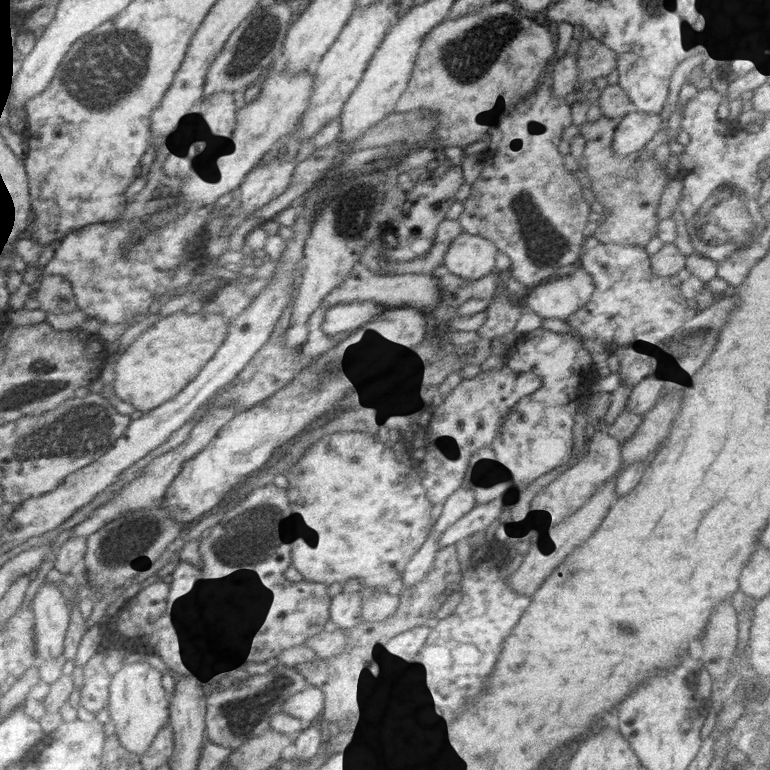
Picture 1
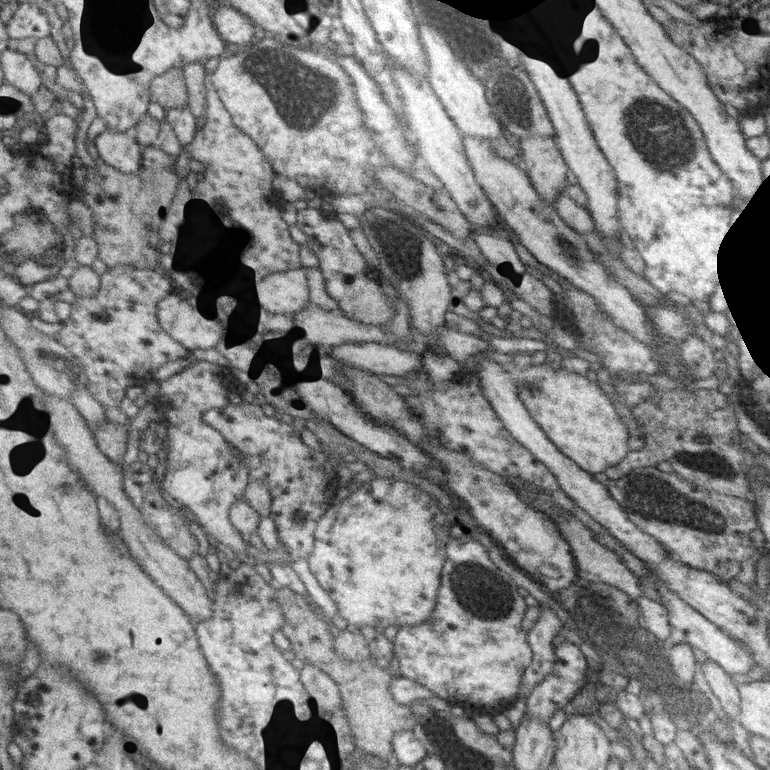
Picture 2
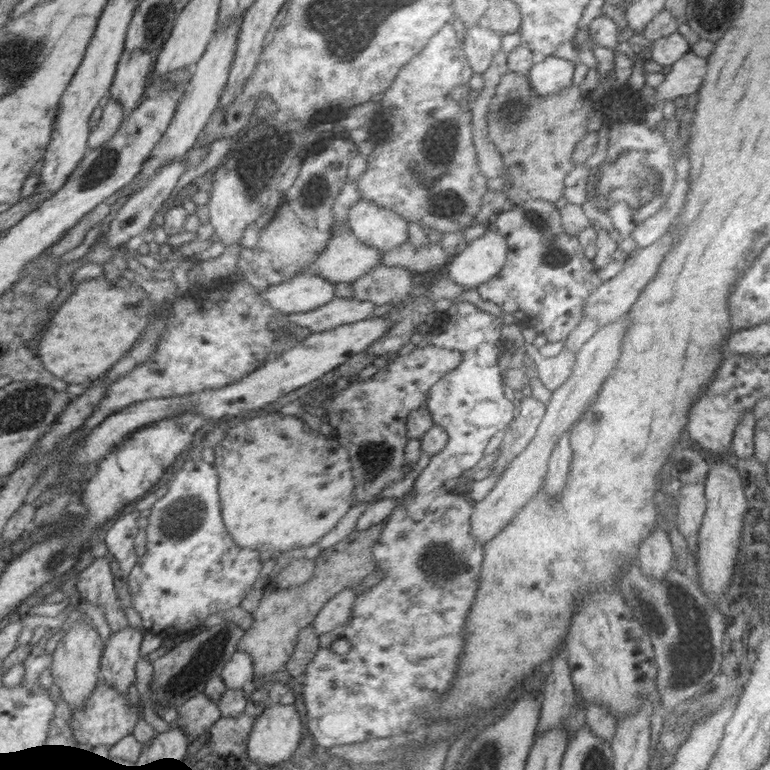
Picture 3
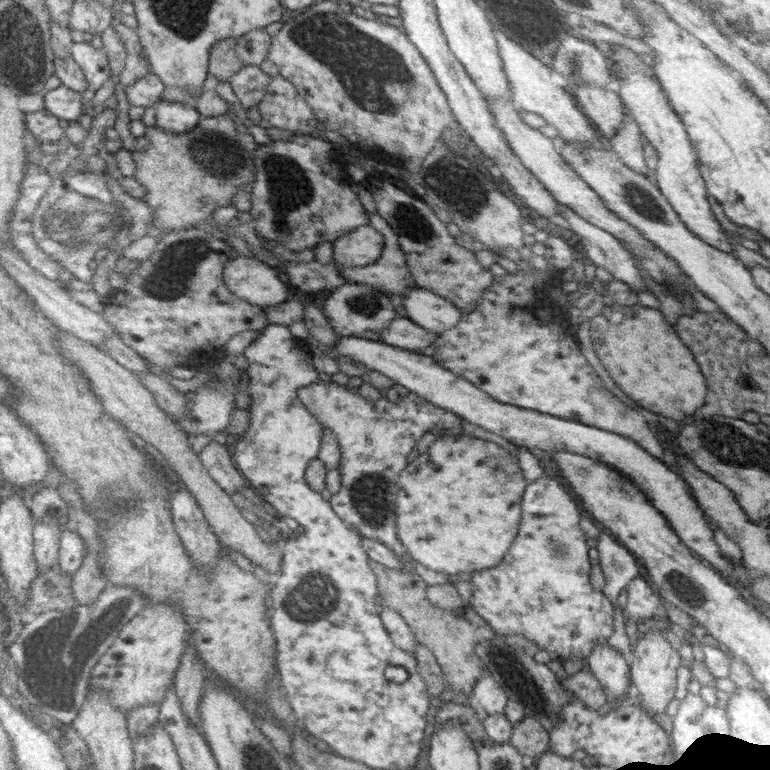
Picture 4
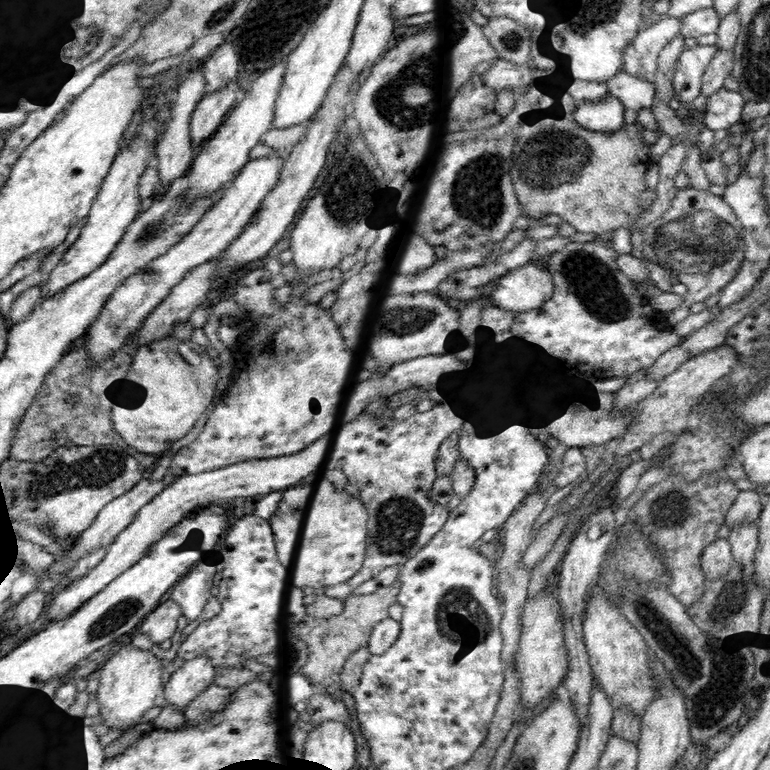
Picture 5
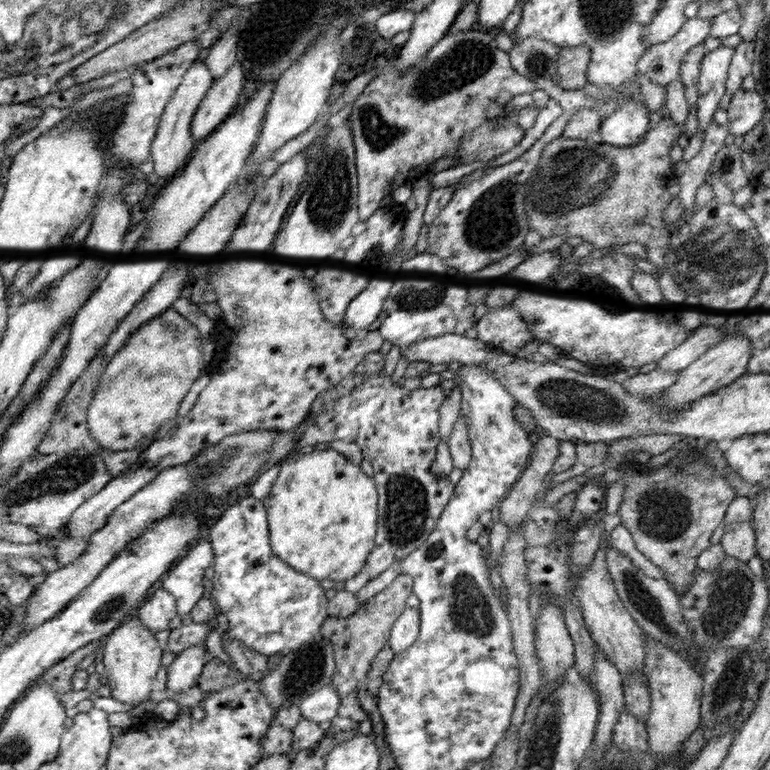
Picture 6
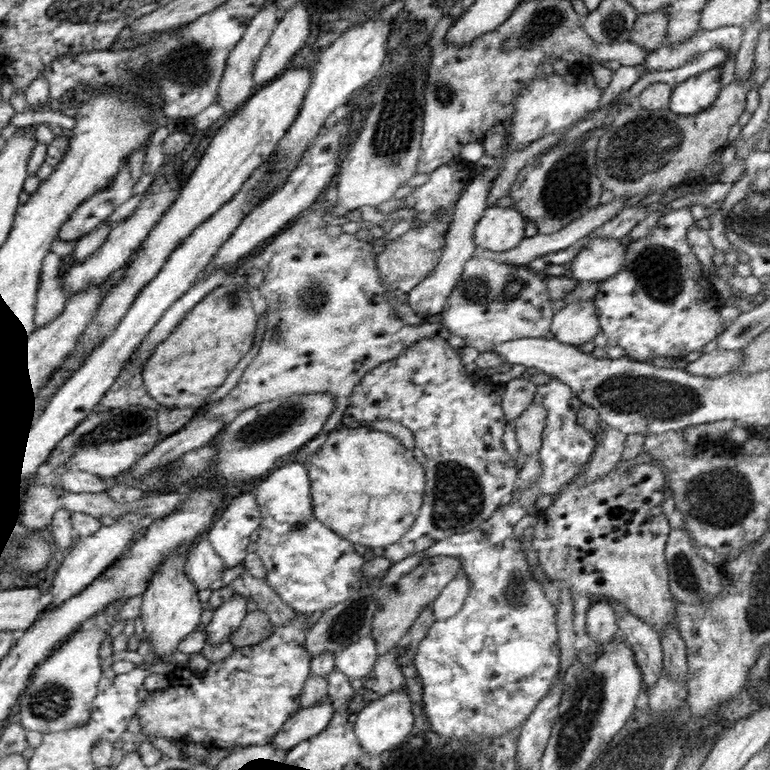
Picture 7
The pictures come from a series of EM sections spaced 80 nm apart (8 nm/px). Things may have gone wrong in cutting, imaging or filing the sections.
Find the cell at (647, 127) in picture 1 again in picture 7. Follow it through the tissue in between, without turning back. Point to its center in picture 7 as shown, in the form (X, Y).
(697, 94)

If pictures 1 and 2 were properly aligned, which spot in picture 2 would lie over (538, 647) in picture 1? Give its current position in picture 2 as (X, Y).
(186, 680)

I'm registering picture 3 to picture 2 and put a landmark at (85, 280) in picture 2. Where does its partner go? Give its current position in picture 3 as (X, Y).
(571, 222)

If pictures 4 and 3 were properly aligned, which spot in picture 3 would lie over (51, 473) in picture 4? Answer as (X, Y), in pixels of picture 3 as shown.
(682, 428)

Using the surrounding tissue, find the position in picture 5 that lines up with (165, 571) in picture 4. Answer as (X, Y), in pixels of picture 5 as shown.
(615, 586)

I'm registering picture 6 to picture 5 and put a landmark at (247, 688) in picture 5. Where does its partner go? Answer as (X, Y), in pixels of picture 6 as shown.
(231, 696)

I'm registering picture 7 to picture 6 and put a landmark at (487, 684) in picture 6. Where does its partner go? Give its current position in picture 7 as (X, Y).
(523, 662)

